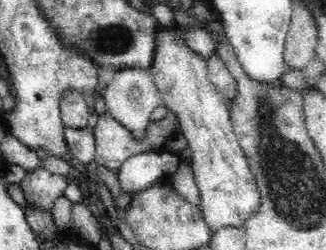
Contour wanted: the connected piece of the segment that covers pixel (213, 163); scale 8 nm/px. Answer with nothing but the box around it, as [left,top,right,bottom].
[149,24,261,232]

